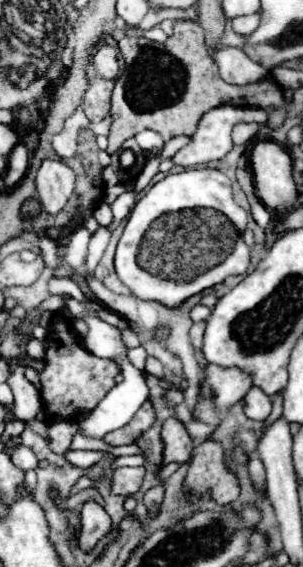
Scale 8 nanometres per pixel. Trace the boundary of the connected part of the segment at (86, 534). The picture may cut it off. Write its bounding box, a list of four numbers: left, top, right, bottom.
[80,501,112,551]

